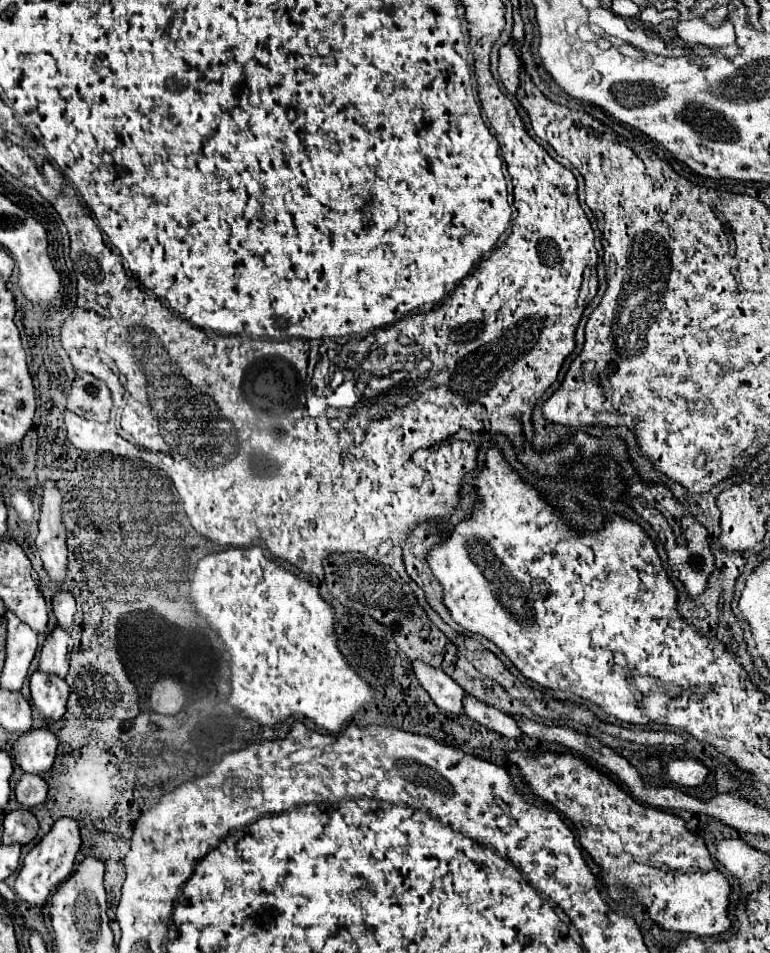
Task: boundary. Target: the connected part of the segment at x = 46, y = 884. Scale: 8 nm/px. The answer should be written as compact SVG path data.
M69 817L57 819L55 825L51 827L51 831L25 855L23 867L15 879L13 891L27 905L27 909L43 909L45 907L51 889L61 885L63 881L67 881L67 877L73 873L75 857L77 857L79 849L81 849L81 835L79 835L77 821L73 821Z

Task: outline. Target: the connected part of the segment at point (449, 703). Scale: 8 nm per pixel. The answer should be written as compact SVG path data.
M421 661L413 663L413 671L423 685L423 689L431 695L435 705L447 713L461 715L463 713L463 697L465 691L441 669L433 669Z

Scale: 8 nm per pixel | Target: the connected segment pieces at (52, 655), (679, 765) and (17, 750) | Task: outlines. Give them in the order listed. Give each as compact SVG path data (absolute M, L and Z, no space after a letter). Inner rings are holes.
M55 627L43 643L41 657L39 657L39 671L65 679L67 669L69 669L71 647L73 647L71 635L67 631L63 633L63 629Z
M675 759L667 765L667 777L679 787L699 787L707 777L707 767L695 759Z
M31 729L13 743L13 759L23 773L43 775L51 769L57 737L49 729Z

